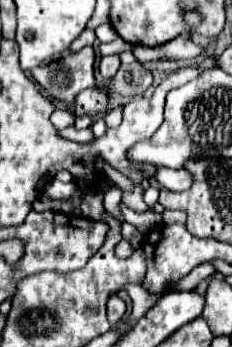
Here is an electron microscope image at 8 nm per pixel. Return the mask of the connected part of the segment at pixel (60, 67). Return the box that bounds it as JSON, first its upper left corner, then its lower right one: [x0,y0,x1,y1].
[31,46,95,108]

